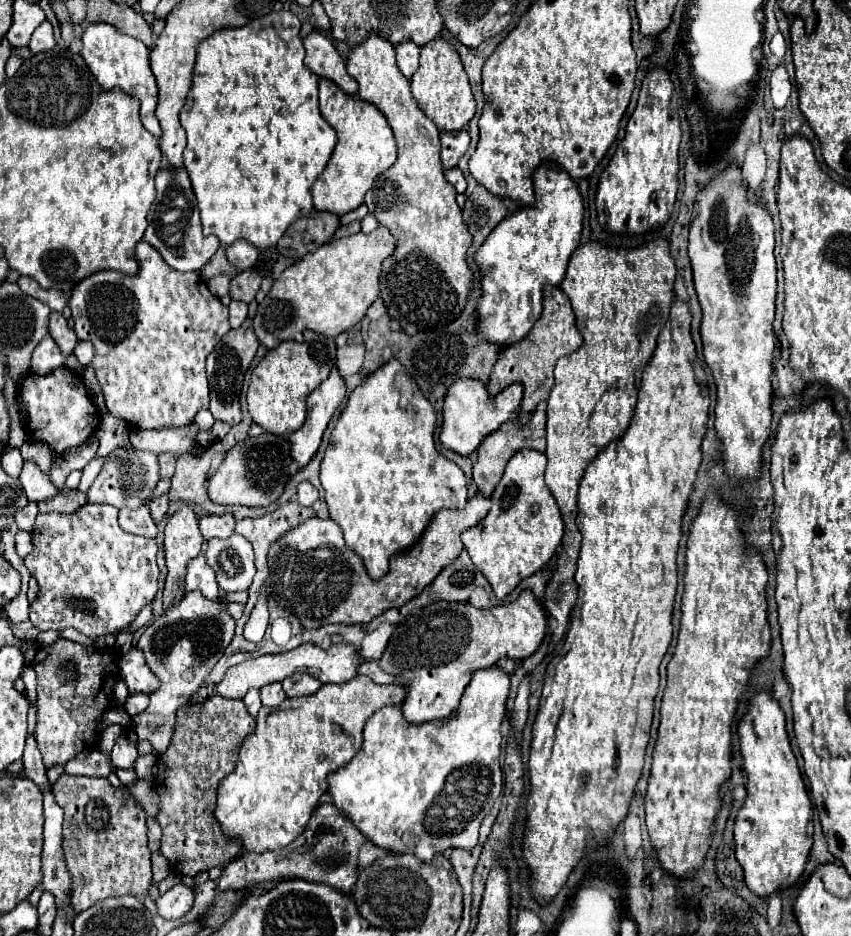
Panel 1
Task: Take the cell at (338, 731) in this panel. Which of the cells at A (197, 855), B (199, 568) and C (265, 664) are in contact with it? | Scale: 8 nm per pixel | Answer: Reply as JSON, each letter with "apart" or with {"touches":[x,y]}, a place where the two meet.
{"A":{"touches":[218,786]},"B":"apart","C":{"touches":[341,682]}}

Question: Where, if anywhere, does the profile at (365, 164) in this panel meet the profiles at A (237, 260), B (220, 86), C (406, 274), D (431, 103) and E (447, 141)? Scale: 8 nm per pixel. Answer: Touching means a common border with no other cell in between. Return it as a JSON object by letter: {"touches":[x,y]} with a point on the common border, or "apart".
{"A":"apart","B":{"touches":[334,144]},"C":{"touches":[393,136]},"D":"apart","E":"apart"}

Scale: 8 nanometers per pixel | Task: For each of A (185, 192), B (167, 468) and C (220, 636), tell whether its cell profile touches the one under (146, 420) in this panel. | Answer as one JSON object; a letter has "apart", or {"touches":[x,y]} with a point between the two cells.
{"A":{"touches":[166,262]},"B":"apart","C":"apart"}

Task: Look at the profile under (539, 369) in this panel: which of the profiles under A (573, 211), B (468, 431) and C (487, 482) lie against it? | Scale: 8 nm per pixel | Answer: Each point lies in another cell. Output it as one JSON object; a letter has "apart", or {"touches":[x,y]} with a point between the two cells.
{"A":{"touches":[537,319]},"B":{"touches":[507,387]},"C":{"touches":[530,414]}}

